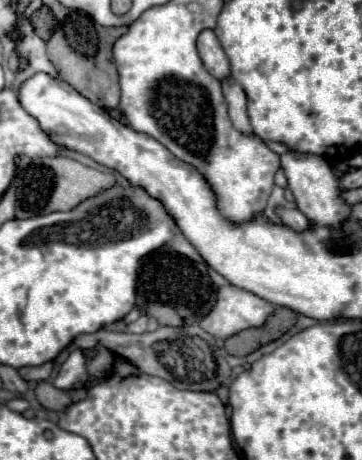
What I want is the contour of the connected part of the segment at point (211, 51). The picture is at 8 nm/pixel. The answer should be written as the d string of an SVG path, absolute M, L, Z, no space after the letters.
M203 30L199 34L197 50L199 50L199 56L211 76L215 76L217 80L223 80L225 76L229 76L229 60L227 60L213 30Z

